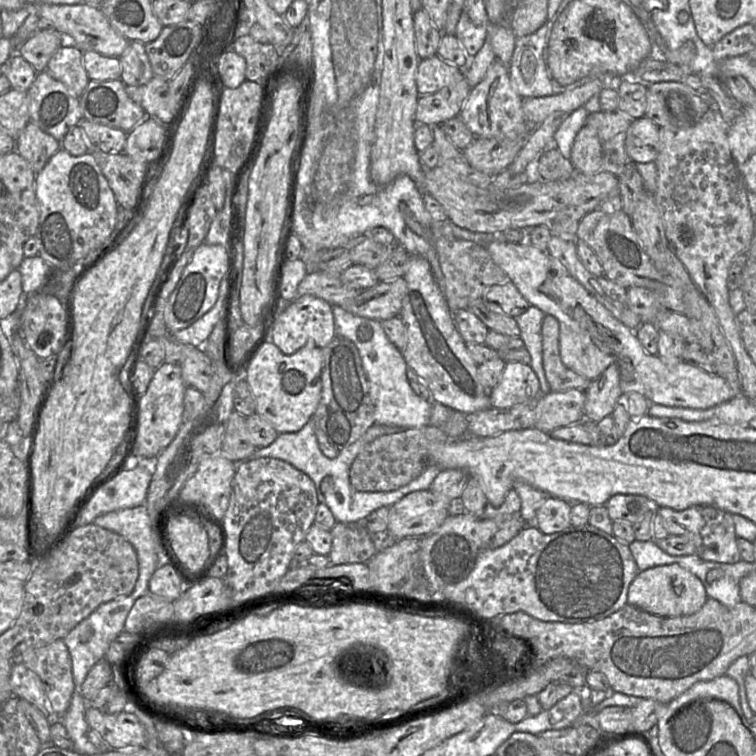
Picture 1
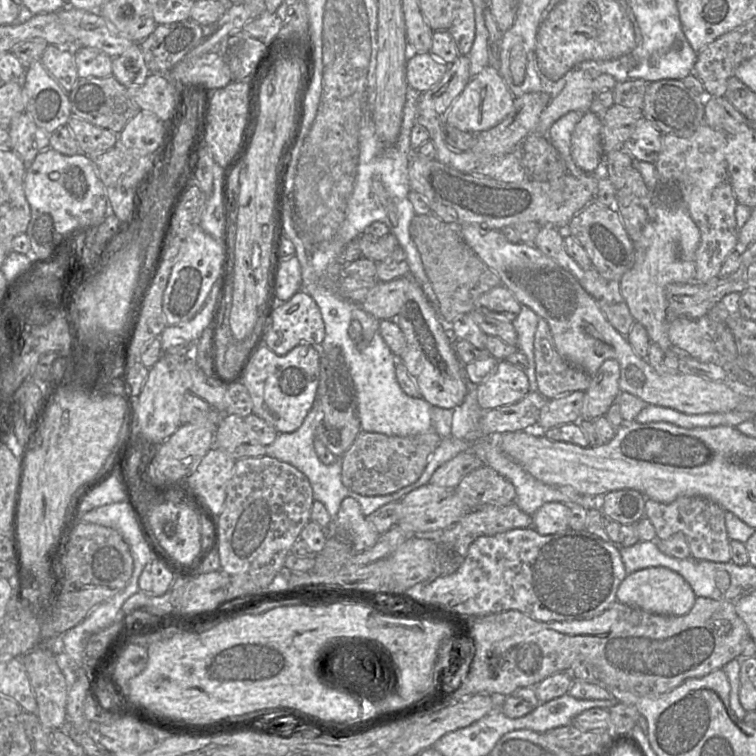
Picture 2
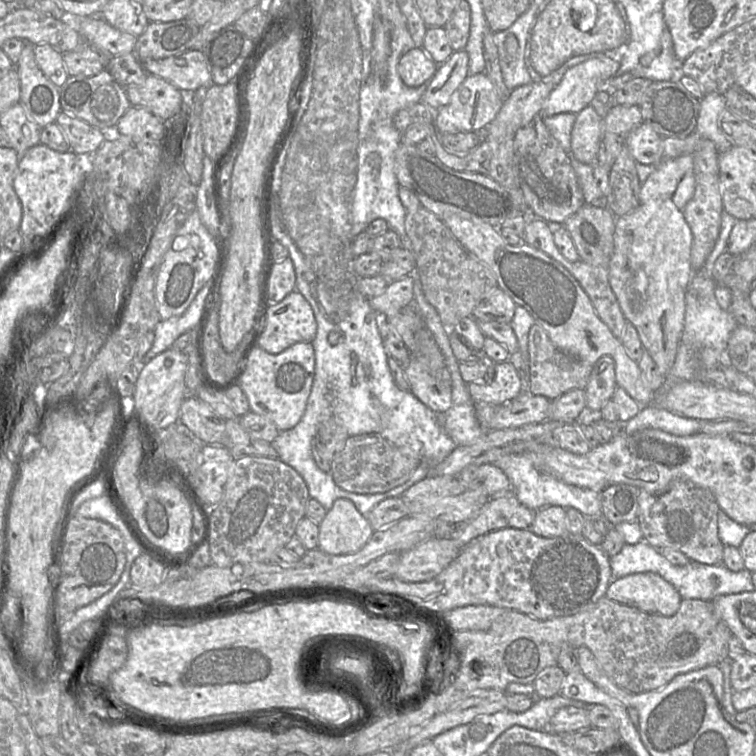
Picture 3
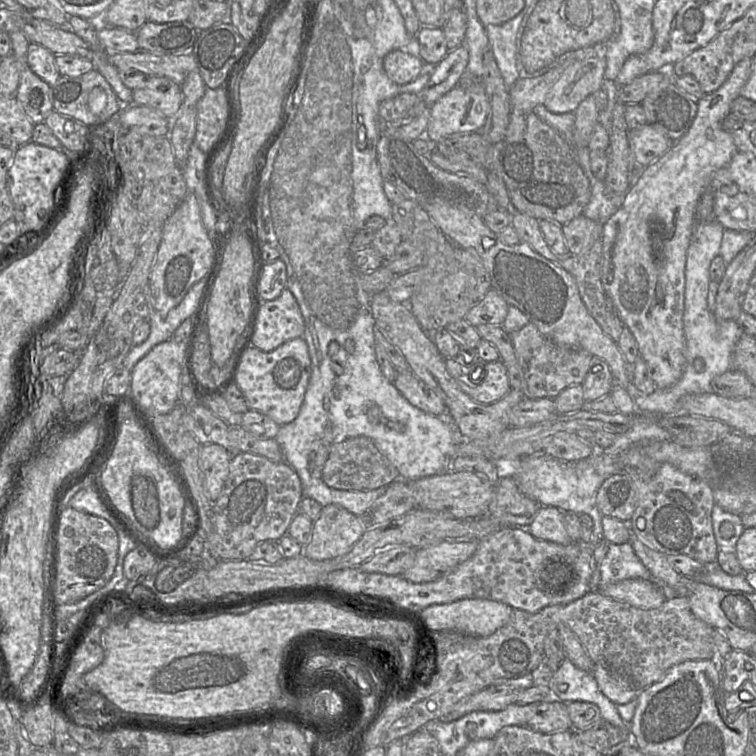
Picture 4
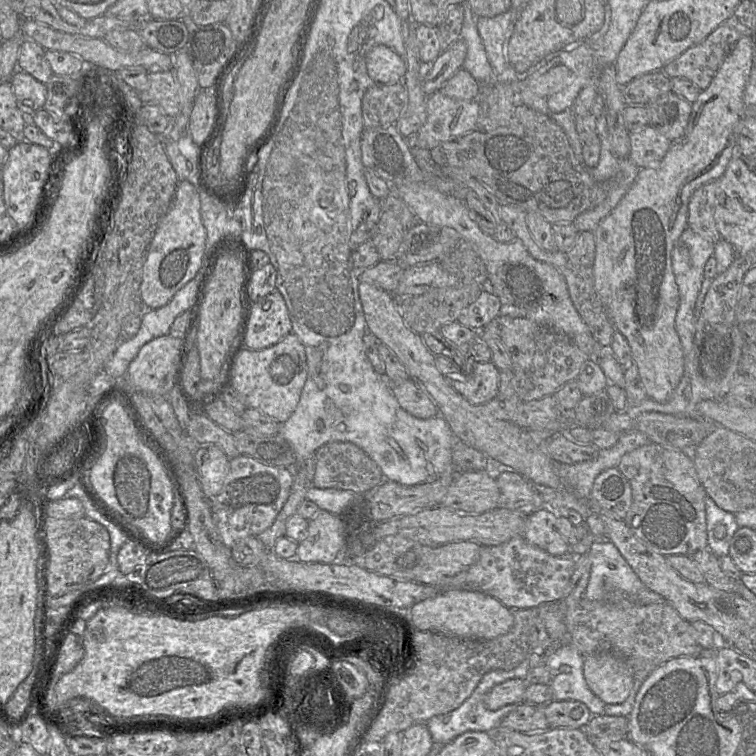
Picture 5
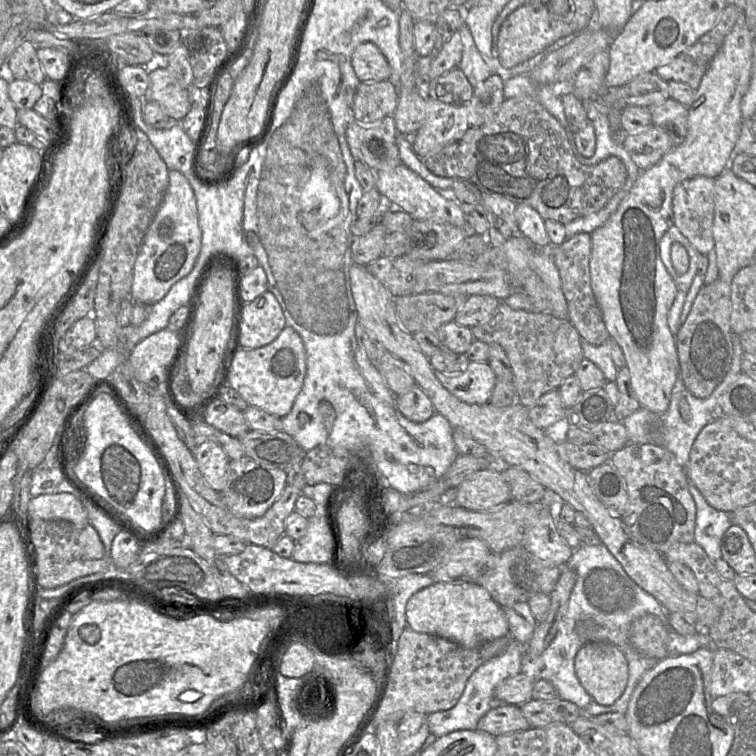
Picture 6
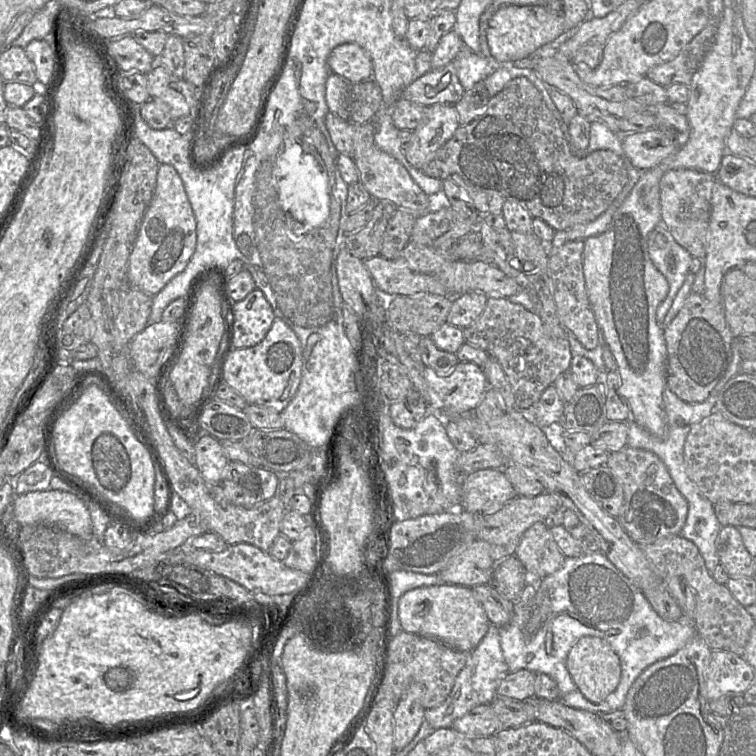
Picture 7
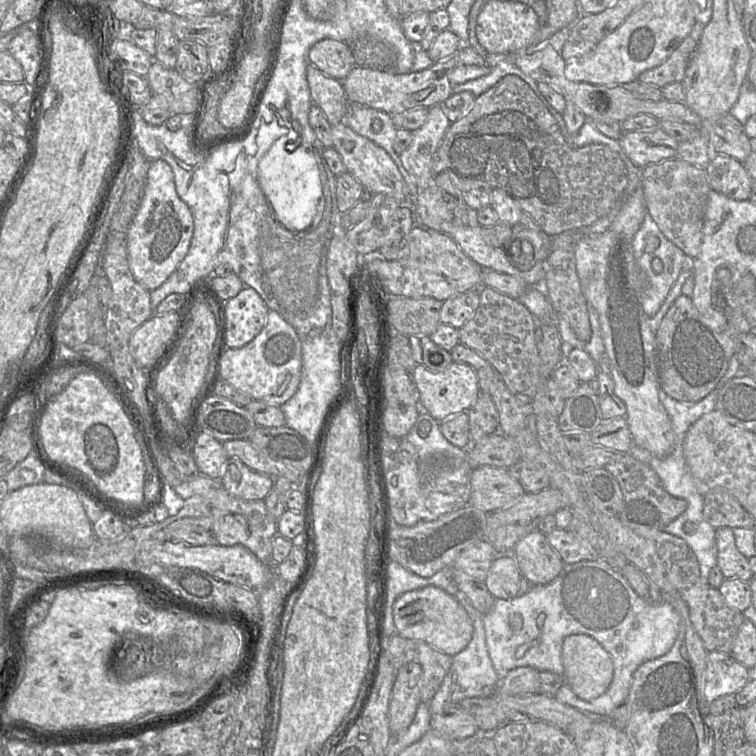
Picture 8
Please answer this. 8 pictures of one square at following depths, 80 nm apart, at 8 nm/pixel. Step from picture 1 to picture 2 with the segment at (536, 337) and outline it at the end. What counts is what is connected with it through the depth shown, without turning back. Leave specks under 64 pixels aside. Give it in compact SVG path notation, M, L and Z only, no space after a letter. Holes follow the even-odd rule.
M522 305L519 315L512 321L518 336L518 351L525 354L528 361L526 374L529 380L530 392L537 392L534 336L539 319L533 310Z

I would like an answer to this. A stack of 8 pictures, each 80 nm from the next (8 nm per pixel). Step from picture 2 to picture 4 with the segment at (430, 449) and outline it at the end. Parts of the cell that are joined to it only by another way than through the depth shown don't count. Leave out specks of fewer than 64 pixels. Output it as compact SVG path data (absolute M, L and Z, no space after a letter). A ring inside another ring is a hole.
M358 436L331 445L321 479L331 488L365 491L387 487L399 479L399 473L370 438Z

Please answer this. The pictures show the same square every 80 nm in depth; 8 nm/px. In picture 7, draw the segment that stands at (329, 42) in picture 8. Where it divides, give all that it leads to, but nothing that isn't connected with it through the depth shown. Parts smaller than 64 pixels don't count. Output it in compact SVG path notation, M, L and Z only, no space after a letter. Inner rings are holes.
M353 43L335 47L327 59L327 66L330 73L342 76L353 84L373 77L370 57L363 48Z

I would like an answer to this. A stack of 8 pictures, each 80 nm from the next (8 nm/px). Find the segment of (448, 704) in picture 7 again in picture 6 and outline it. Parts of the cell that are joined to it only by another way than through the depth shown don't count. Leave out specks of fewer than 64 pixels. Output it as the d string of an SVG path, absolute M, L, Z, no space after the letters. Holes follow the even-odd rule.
M511 641L501 654L479 666L469 677L463 694L455 706L448 710L437 711L427 715L430 733L440 737L457 730L476 730L479 720L489 710L507 705L505 701L495 698L494 691L503 680L521 673L521 662L525 654L526 645L518 641Z

